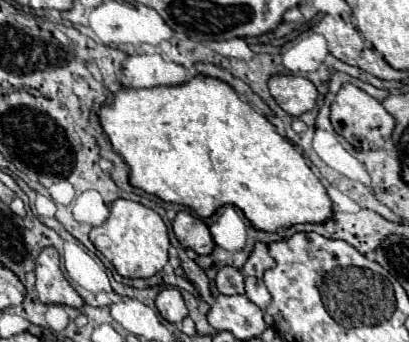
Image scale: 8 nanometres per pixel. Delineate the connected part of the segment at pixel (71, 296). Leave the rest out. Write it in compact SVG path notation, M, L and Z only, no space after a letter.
M45 247L35 263L35 289L45 305L81 307L83 299L63 277L59 267L59 253L55 247Z

